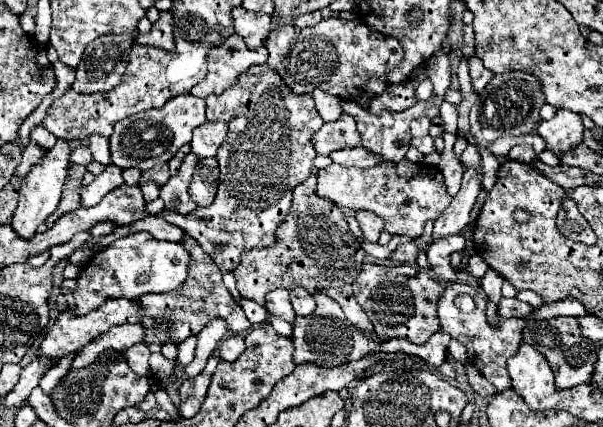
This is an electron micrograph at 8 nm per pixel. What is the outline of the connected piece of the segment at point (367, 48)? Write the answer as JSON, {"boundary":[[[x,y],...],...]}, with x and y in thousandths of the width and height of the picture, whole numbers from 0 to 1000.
{"boundary":[[[559,37],[532,47],[519,66],[456,61],[446,75],[439,112],[446,117],[443,150],[456,159],[489,220],[516,220],[522,206],[532,206],[569,234],[595,230],[612,183],[632,183],[645,197],[638,169],[668,141],[668,112],[658,89],[622,80],[599,47],[579,52]]]}

